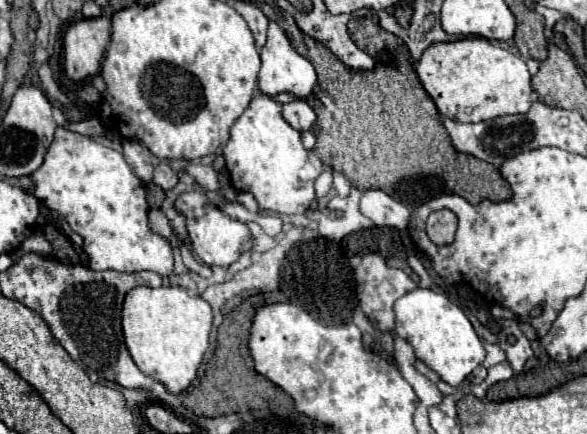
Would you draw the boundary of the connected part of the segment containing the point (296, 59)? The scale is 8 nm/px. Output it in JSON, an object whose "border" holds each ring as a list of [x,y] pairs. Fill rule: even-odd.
{"border":[[[270,22],[270,26],[268,26],[268,40],[266,40],[264,48],[260,50],[260,56],[262,56],[262,68],[260,68],[260,74],[258,74],[258,84],[260,84],[262,94],[276,96],[276,94],[282,94],[282,92],[290,92],[296,98],[304,100],[316,88],[316,70],[314,70],[314,66],[310,64],[308,58],[300,56],[292,48],[292,44],[288,42],[284,30],[276,22]]]}

